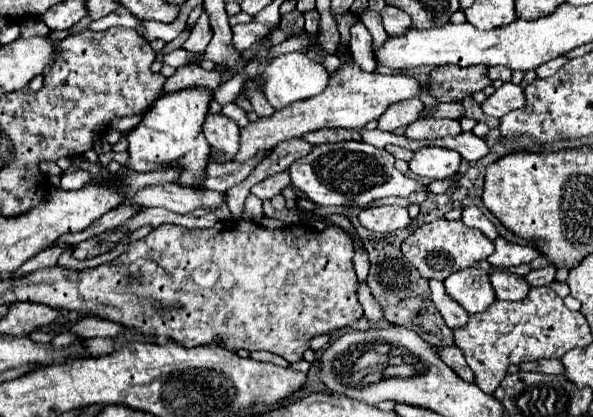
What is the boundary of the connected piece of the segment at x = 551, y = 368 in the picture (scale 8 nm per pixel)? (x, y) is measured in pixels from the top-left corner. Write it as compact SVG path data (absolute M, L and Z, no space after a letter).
M537 360L537 362L527 362L527 364L521 364L519 370L543 372L543 374L563 374L563 368L559 366L559 360Z

